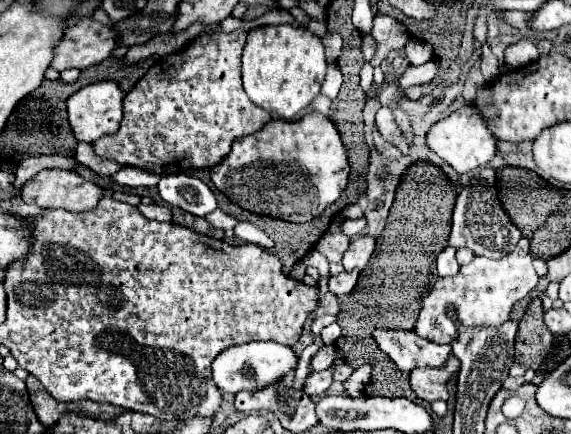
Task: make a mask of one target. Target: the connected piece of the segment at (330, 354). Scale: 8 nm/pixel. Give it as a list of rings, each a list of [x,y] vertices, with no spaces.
[[[324,345],[324,347],[312,358],[310,366],[313,371],[324,371],[324,369],[328,369],[328,367],[334,363],[334,359],[336,359],[334,347],[332,347],[332,345],[328,345],[328,347]]]

